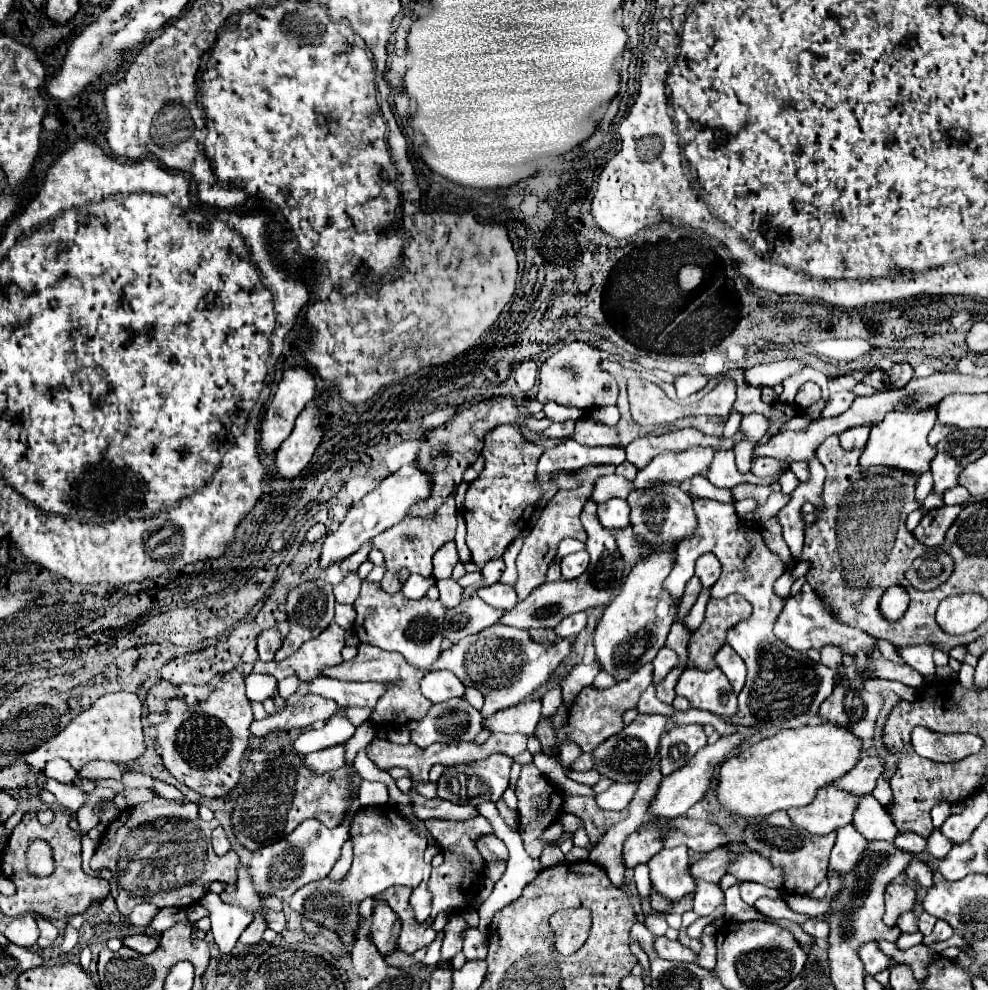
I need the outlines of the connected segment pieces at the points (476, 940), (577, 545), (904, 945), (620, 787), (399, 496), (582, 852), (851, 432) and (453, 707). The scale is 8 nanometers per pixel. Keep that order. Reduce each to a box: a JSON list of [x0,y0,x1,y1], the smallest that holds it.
[[460,927,488,960],[558,539,584,559],[896,931,924,949],[596,781,638,811],[320,463,432,569],[566,841,594,863],[840,425,870,451],[412,699,482,747]]

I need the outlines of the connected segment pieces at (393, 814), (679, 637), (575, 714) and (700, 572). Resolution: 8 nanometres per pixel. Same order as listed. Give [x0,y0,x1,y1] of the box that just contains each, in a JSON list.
[[290,805,428,947],[666,624,689,671],[550,663,652,755],[696,553,722,587]]

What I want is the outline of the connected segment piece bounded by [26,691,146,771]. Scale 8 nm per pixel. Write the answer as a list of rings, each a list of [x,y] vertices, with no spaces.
[[[126,691],[108,693],[108,695],[100,697],[90,709],[86,709],[78,717],[74,717],[66,725],[66,729],[62,729],[58,735],[50,737],[42,745],[34,747],[26,755],[26,763],[38,771],[42,771],[44,765],[56,757],[66,759],[76,771],[84,763],[94,761],[94,759],[114,761],[114,763],[130,763],[136,757],[140,757],[146,749],[140,715],[142,715],[142,701],[134,693],[126,693]]]

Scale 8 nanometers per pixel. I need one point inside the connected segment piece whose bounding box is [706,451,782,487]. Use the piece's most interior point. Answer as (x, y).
(723, 473)

